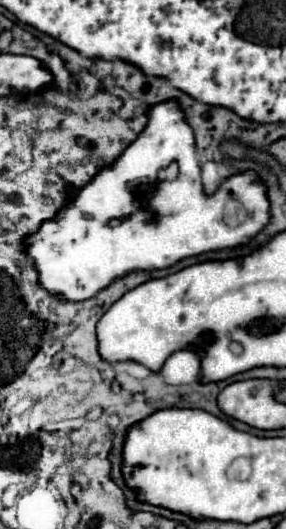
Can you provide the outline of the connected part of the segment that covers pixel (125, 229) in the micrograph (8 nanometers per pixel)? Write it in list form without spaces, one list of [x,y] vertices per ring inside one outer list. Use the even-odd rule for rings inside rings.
[[[176,101],[154,105],[148,111],[146,129],[122,153],[118,163],[114,163],[112,167],[104,167],[80,191],[80,195],[72,199],[70,205],[58,213],[56,219],[46,221],[36,235],[28,237],[26,249],[40,273],[40,285],[48,289],[52,295],[60,295],[70,301],[82,301],[82,299],[90,299],[94,293],[106,287],[108,277],[118,279],[138,269],[144,271],[164,269],[192,255],[248,243],[268,223],[270,205],[266,199],[266,187],[260,181],[256,181],[252,183],[252,189],[242,189],[242,177],[256,177],[256,173],[246,171],[242,175],[234,175],[226,179],[214,195],[206,197],[202,193],[202,183],[200,183],[200,165],[196,159],[194,135],[190,125],[184,121],[184,113],[180,105]],[[172,163],[178,163],[176,179],[158,183],[158,193],[150,193],[150,197],[134,197],[134,189],[138,189],[142,181],[156,181],[158,169],[164,169]]]

